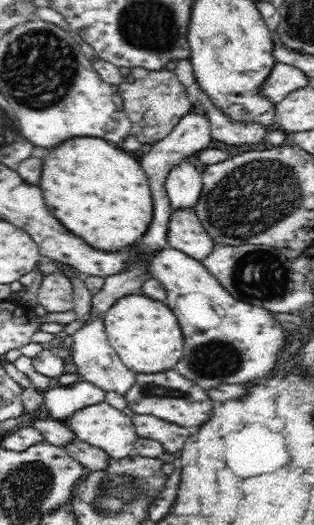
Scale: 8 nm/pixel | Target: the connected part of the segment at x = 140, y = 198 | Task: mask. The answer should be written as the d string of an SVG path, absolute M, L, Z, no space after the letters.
M90 136L66 140L44 156L40 180L48 210L76 236L106 252L140 240L152 220L149 177L136 158L112 144Z

